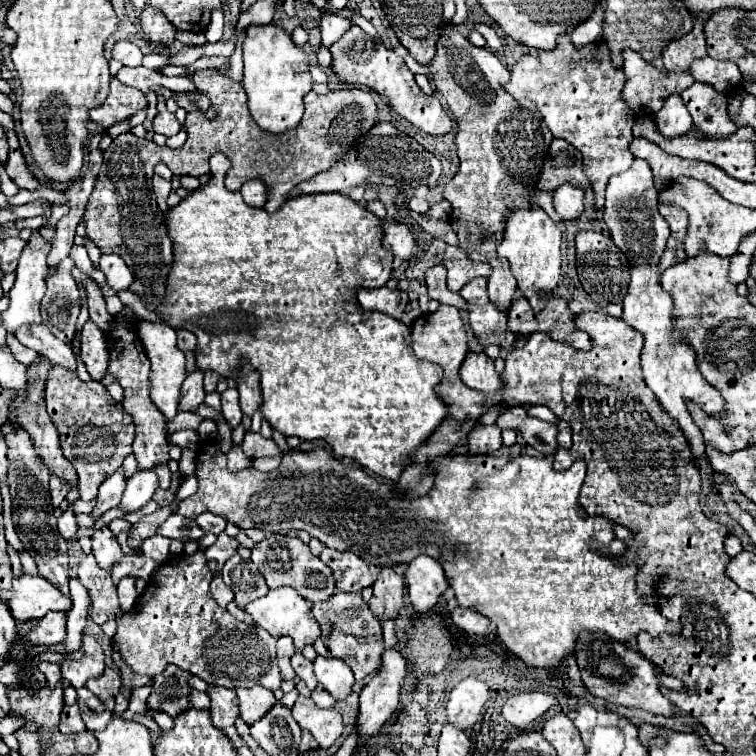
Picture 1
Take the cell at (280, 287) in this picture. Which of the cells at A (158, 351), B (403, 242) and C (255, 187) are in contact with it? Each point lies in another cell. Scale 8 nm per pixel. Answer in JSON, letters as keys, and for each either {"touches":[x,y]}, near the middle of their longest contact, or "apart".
{"A":{"touches":[170,326]},"B":{"touches":[382,244]},"C":{"touches":[247,203]}}

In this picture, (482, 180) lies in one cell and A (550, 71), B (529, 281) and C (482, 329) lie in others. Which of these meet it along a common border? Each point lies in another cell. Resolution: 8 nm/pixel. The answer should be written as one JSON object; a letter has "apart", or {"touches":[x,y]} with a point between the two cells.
{"A":{"touches":[545,123]},"B":{"touches":[501,241]},"C":{"touches":[492,300]}}

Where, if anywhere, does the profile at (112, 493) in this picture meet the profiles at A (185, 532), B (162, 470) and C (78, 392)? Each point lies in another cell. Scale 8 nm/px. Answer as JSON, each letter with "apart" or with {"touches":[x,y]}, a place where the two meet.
{"A":"apart","B":"apart","C":{"touches":[105,479]}}

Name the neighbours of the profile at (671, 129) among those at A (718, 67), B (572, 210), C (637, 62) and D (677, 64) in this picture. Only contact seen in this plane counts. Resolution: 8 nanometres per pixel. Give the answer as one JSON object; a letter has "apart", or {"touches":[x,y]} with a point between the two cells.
{"A":"apart","B":"apart","C":{"touches":[664,102]},"D":"apart"}

